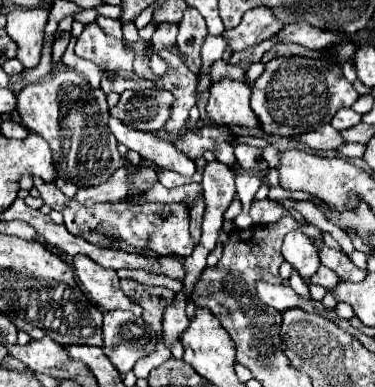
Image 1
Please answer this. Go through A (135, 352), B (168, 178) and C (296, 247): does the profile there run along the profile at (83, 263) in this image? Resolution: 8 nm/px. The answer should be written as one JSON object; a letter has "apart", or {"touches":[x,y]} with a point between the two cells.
{"A":{"touches":[125,310]},"B":"apart","C":"apart"}

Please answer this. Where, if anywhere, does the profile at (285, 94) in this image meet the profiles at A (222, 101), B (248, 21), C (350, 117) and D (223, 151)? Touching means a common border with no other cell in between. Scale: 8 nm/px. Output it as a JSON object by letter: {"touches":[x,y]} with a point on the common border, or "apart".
{"A":{"touches":[251,108]},"B":"apart","C":{"touches":[337,111]},"D":"apart"}

